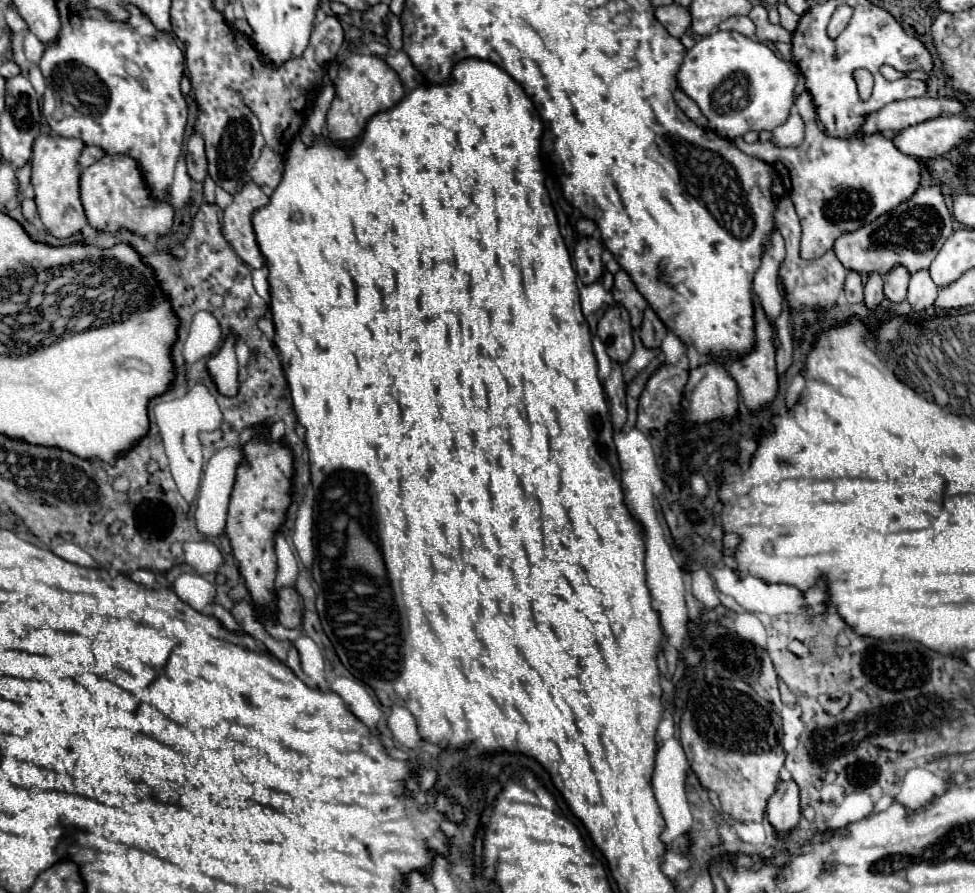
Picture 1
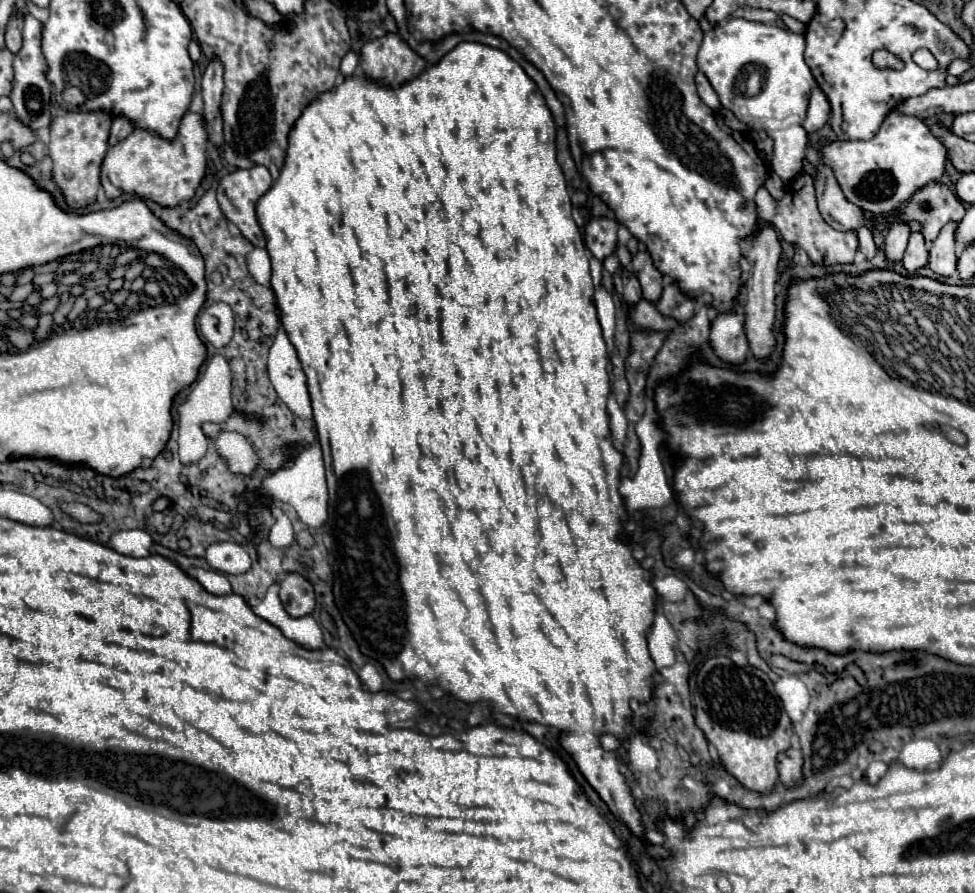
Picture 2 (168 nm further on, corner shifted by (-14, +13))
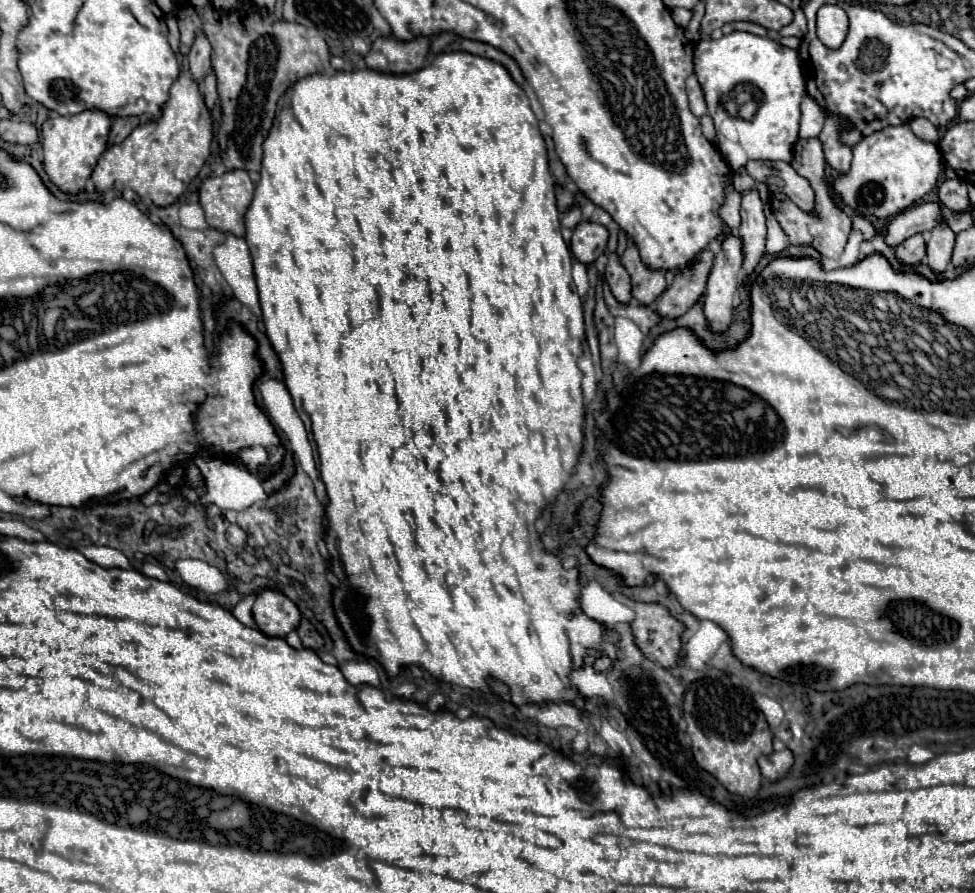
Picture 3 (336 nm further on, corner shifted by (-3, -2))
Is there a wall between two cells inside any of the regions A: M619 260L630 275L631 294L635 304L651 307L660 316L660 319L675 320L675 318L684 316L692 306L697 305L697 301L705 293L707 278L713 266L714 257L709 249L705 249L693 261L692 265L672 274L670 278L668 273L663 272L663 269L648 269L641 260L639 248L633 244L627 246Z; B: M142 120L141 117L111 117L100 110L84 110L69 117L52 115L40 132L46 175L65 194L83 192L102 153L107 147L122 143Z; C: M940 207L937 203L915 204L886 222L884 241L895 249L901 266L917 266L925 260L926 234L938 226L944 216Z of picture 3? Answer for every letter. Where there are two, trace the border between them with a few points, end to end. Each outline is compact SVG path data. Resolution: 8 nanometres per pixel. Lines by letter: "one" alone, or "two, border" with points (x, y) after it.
A: two, border (669, 278), (669, 282), (651, 306)
B: two, border (113, 117), (106, 139), (107, 146)
C: two, border (925, 234), (918, 232), (905, 239), (895, 249)

